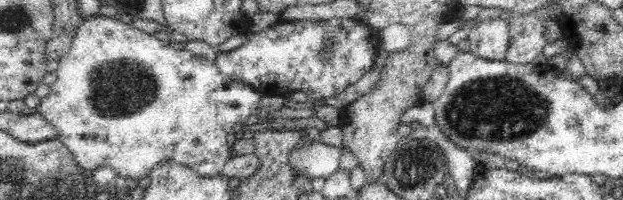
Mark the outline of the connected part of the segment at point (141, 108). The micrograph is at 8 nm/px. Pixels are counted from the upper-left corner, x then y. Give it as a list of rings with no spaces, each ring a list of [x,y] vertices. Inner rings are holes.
[[[104,16],[81,20],[70,50],[59,60],[55,72],[57,74],[56,81],[50,88],[49,94],[41,99],[39,113],[46,118],[46,121],[54,125],[54,130],[58,133],[62,145],[73,155],[73,159],[81,169],[94,171],[96,168],[110,167],[116,172],[116,176],[136,181],[149,177],[154,166],[163,162],[162,160],[174,160],[176,163],[194,170],[199,176],[212,177],[223,174],[229,159],[227,136],[237,122],[258,112],[259,102],[263,96],[252,85],[242,80],[232,80],[223,75],[213,61],[196,56],[186,48],[166,44],[152,34],[134,27],[131,23],[124,23],[118,18]]]

